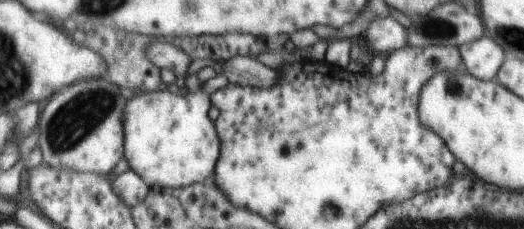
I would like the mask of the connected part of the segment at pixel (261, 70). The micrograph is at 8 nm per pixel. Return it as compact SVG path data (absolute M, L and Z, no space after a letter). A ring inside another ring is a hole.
M235 56L222 66L229 82L238 86L269 89L277 84L279 78L277 70L250 57Z

